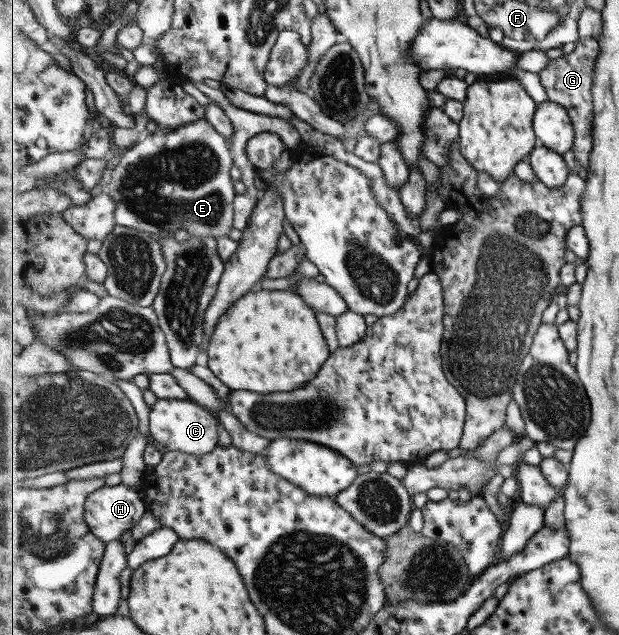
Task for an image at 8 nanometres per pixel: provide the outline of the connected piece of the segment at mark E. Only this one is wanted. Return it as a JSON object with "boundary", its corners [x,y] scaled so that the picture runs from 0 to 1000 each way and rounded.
{"boundary":[[[318,191],[286,203],[255,200],[234,219],[205,233],[183,268],[171,302],[187,317],[187,353],[220,359],[242,369],[265,370],[273,364],[300,361],[315,372],[344,372],[365,380],[378,357],[380,312],[378,283],[372,268],[380,260],[372,224],[338,192]]]}

